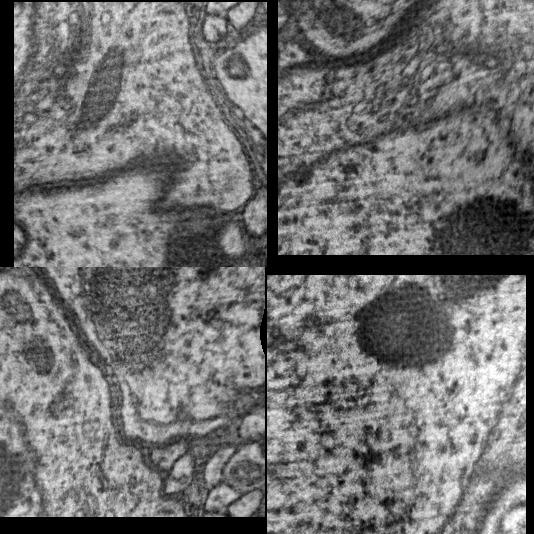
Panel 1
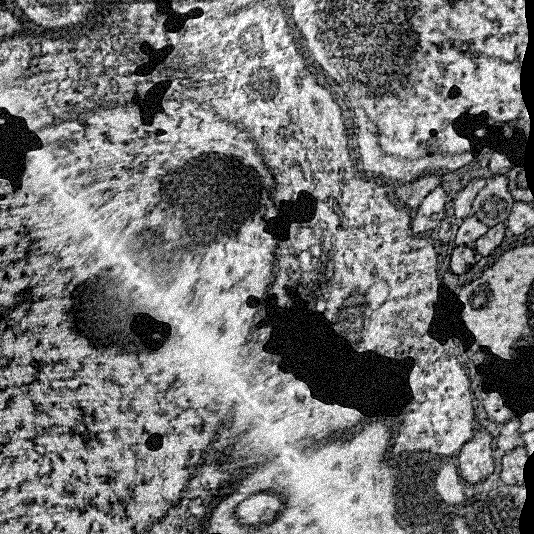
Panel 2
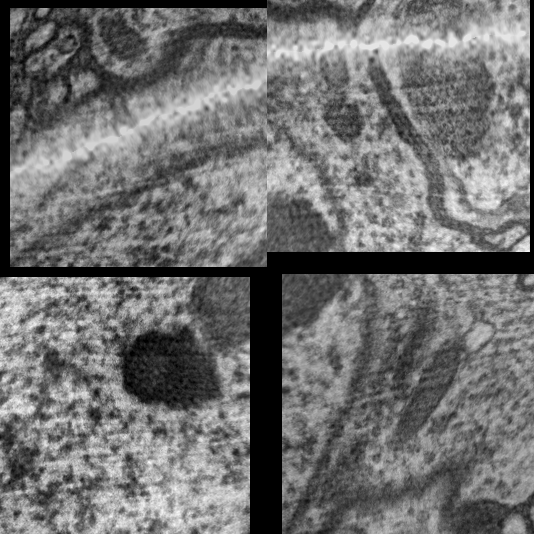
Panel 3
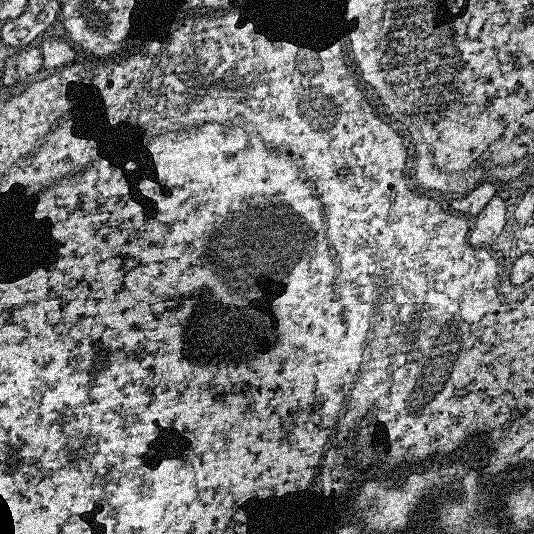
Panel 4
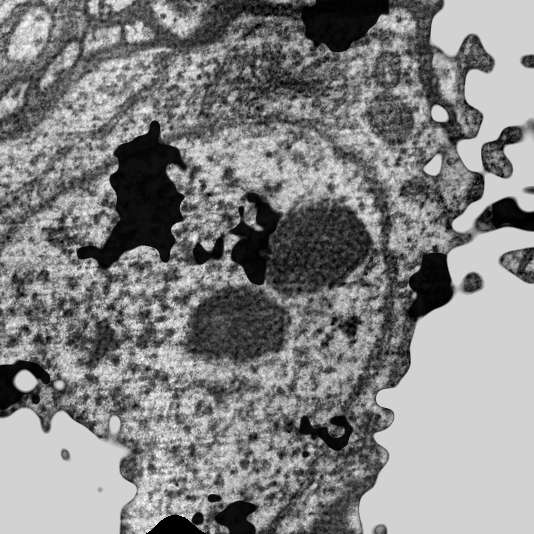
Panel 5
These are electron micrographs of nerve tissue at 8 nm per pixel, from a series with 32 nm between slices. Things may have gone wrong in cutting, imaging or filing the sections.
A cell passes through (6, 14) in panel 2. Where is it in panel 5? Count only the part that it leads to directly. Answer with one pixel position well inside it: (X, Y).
(137, 32)

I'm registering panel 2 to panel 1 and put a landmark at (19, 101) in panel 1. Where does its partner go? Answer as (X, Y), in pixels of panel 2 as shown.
(252, 348)

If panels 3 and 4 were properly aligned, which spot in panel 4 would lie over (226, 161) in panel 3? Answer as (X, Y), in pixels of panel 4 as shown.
(174, 146)

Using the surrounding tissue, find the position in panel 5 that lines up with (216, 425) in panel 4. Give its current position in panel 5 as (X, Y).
(210, 419)

